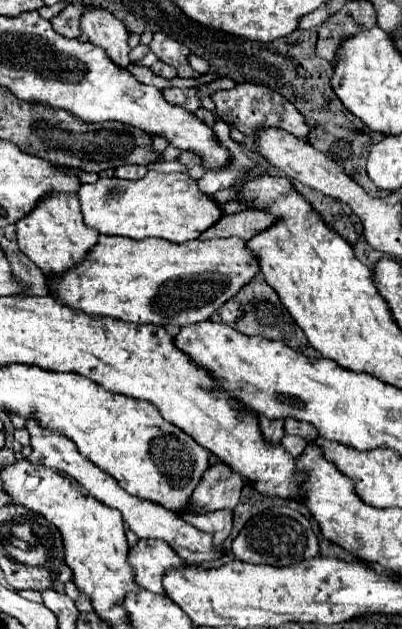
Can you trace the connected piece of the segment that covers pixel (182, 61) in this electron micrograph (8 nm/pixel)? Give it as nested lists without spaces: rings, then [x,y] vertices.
[[[157,32],[153,36],[153,48],[151,50],[153,50],[153,54],[157,54],[157,58],[161,62],[175,66],[179,78],[199,78],[201,76],[199,72],[195,72],[189,66],[187,56],[191,54],[191,50],[185,44],[177,42],[177,40],[169,38],[169,36],[165,36],[163,32]]]

